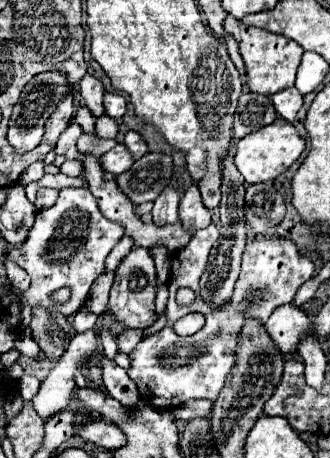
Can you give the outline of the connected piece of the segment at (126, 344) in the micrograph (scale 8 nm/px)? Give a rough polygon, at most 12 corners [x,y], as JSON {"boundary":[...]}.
{"boundary":[[124,330],[118,336],[118,350],[130,354],[142,340],[142,332]]}

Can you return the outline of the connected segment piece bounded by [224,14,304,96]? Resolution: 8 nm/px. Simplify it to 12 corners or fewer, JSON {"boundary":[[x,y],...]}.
{"boundary":[[226,16],[246,62],[248,88],[292,88],[304,54],[282,34]]}

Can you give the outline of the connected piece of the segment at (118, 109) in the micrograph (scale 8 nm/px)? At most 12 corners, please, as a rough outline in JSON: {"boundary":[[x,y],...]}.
{"boundary":[[104,94],[104,108],[110,118],[122,118],[126,102],[120,94]]}

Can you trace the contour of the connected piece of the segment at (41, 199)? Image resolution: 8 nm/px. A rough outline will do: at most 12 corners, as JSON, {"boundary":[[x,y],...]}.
{"boundary":[[40,188],[34,206],[46,210],[56,202],[58,190]]}

